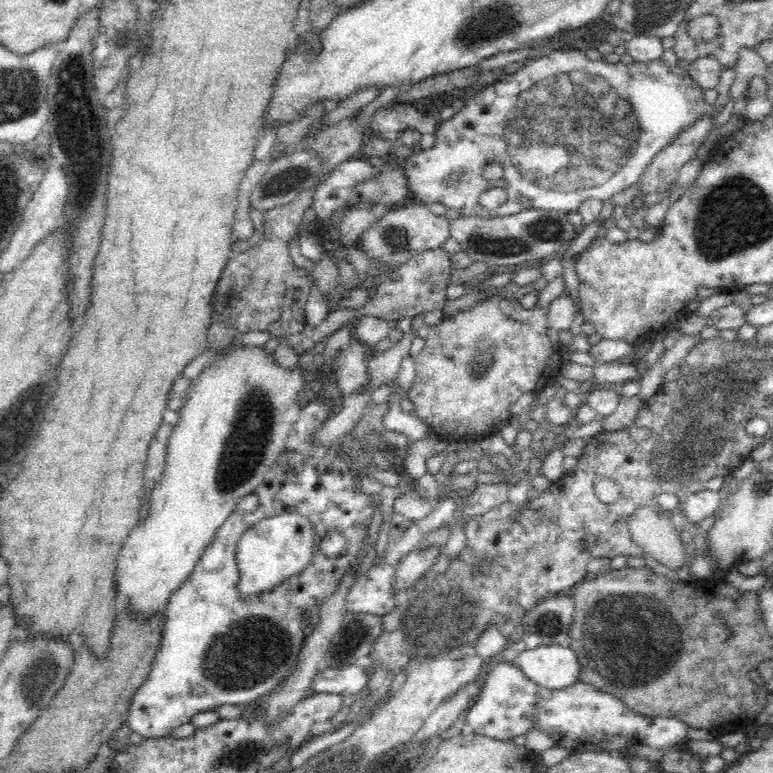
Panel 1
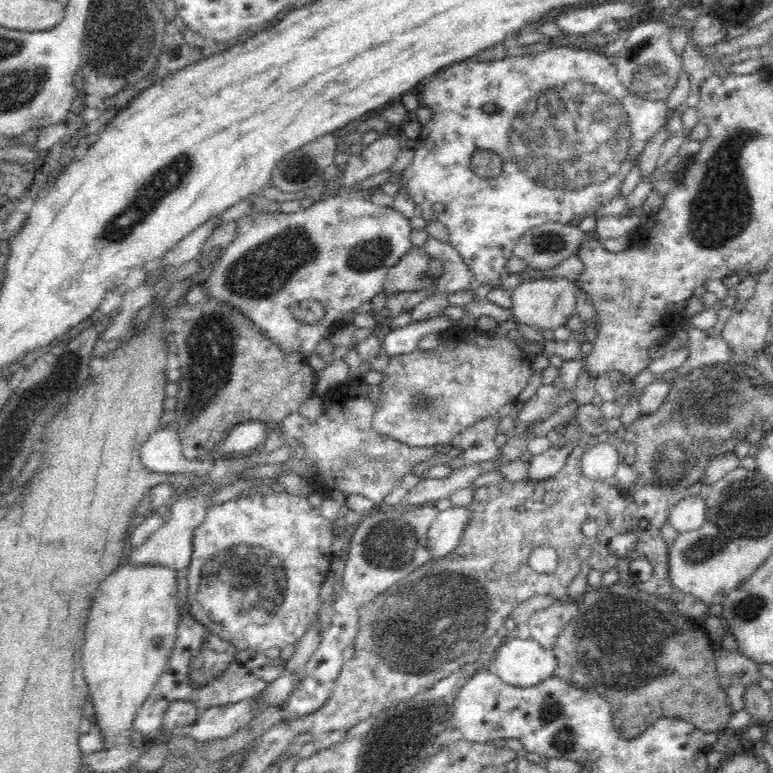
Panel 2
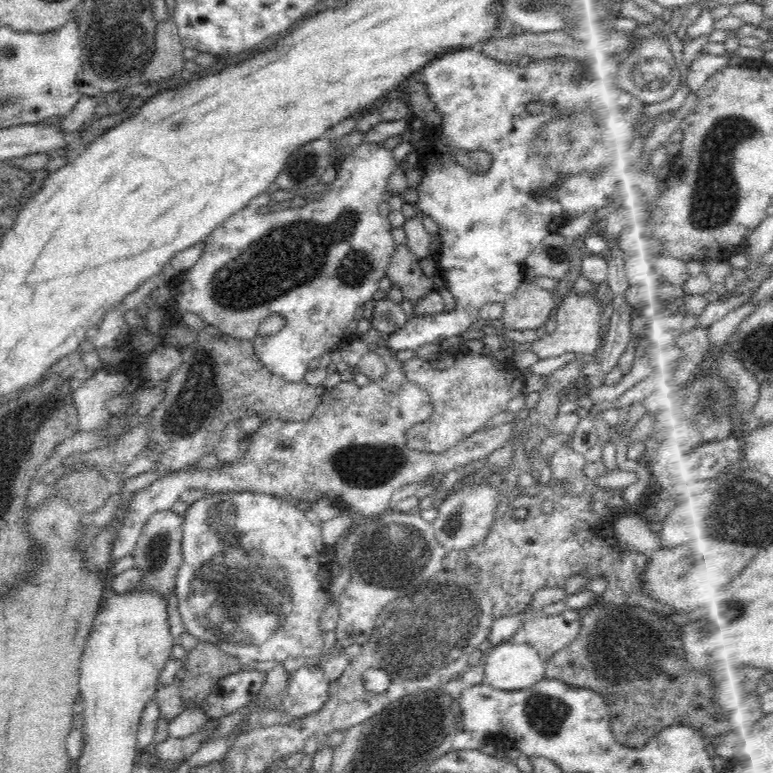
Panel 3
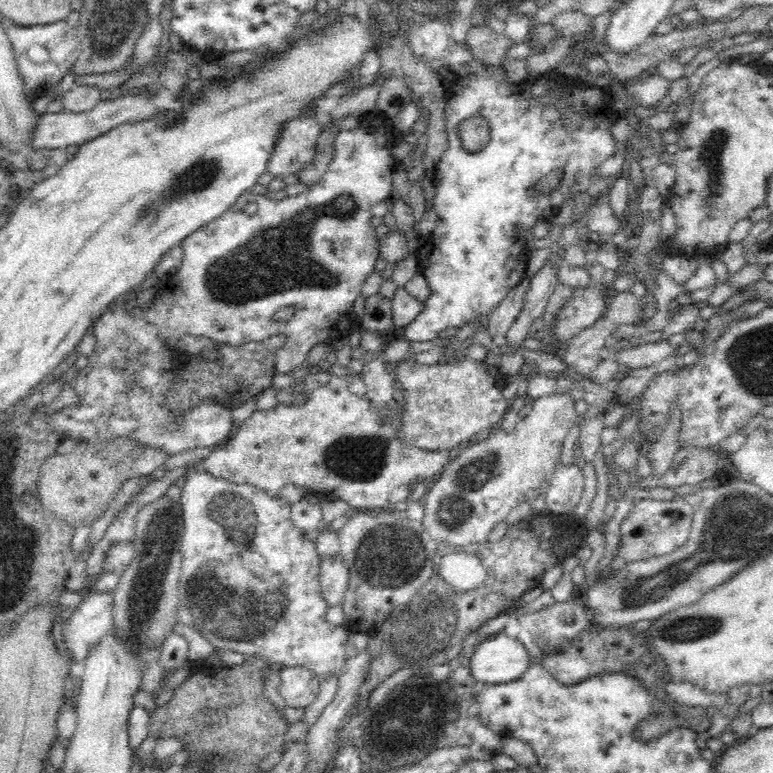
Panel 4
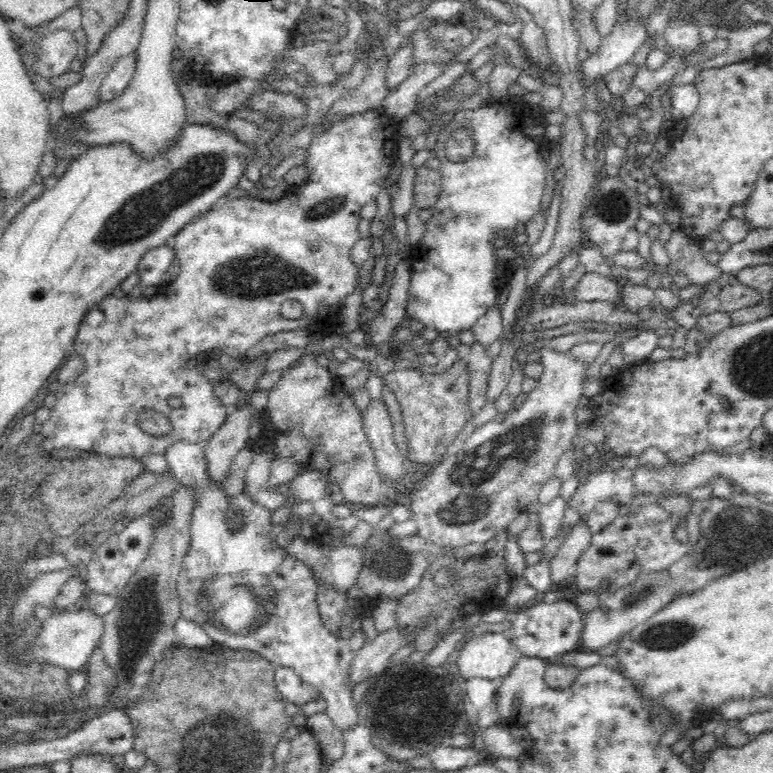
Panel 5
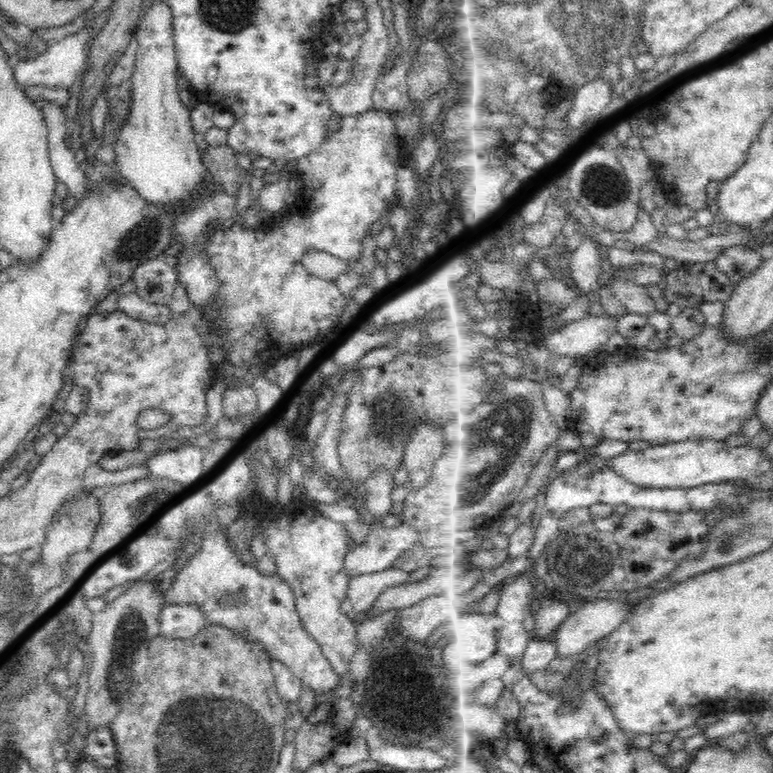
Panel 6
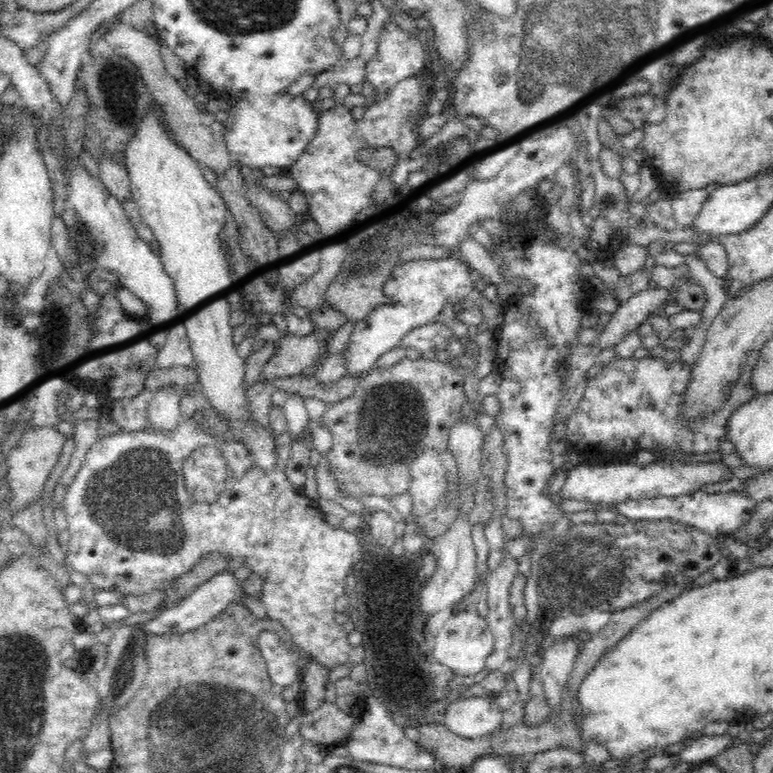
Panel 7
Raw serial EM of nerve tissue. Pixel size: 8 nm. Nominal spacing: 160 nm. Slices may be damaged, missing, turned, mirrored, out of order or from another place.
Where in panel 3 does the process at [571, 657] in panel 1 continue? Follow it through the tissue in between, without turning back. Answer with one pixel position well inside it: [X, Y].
[513, 667]

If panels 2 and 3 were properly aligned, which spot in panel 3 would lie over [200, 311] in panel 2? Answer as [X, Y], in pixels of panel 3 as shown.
[201, 316]

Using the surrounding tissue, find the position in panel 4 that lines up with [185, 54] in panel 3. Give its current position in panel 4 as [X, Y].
[184, 49]

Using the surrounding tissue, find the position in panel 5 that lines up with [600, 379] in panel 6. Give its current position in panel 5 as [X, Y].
[607, 395]

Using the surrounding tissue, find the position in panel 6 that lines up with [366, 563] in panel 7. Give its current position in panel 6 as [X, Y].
[363, 567]

